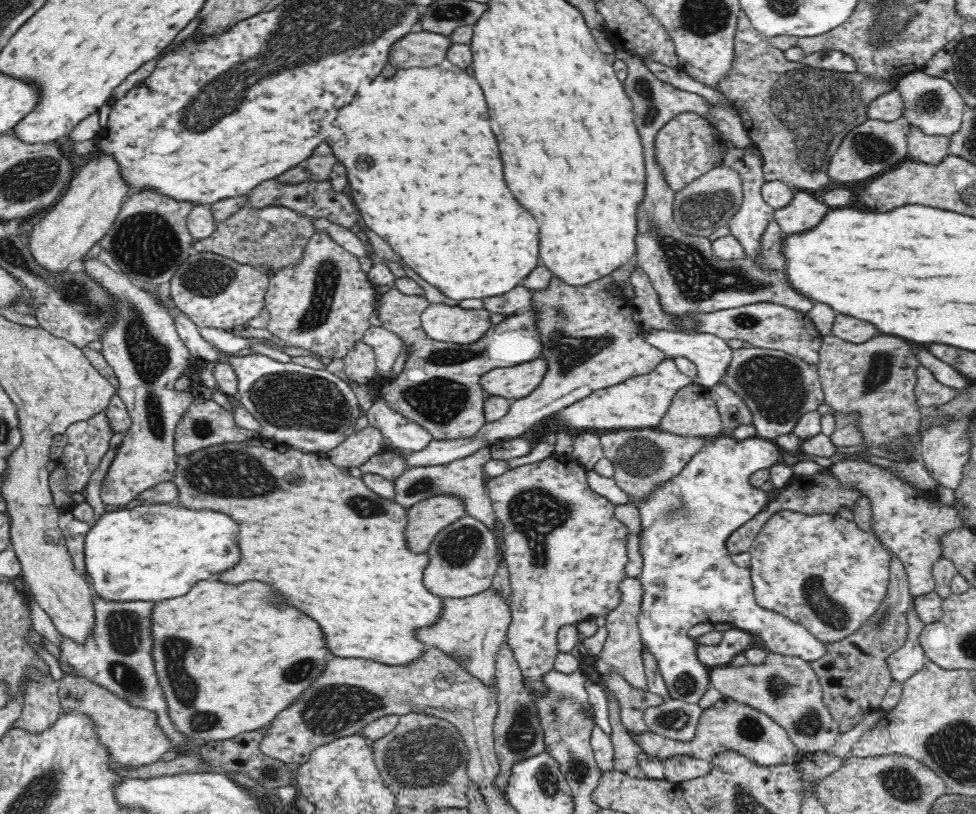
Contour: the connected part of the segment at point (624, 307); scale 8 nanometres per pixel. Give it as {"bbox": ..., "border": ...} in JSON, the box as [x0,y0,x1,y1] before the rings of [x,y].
{"bbox":[400,275,668,470],"border":[[[553,275],[544,288],[531,290],[530,309],[535,312],[536,330],[542,343],[541,356],[548,361],[548,370],[540,386],[524,398],[511,401],[508,412],[494,422],[485,423],[474,438],[442,441],[432,439],[422,450],[400,453],[405,470],[418,468],[418,466],[448,464],[464,458],[482,447],[516,438],[519,434],[533,429],[538,421],[544,420],[549,414],[557,413],[565,406],[570,406],[574,402],[580,401],[581,398],[588,397],[594,391],[652,372],[654,367],[668,356],[645,341],[644,332],[634,319],[634,305],[625,295],[614,293],[616,285],[612,276],[600,278],[600,280],[594,280],[585,285],[570,285],[566,281],[562,281],[562,278],[556,278]]]}

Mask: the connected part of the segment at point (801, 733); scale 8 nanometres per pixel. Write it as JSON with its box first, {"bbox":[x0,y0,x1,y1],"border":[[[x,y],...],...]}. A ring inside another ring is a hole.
{"bbox":[711,652,840,753],"border":[[[773,652],[767,655],[768,658],[762,666],[746,664],[738,667],[711,667],[711,689],[718,690],[724,697],[734,698],[772,717],[788,731],[798,750],[817,753],[830,748],[836,736],[840,734],[839,728],[824,706],[818,677],[809,667],[808,661]]]}

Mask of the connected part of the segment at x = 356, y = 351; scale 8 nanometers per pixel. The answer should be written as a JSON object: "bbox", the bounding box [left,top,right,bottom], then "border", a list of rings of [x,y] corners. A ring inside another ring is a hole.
{"bbox":[342,339,375,383],"border":[[[362,339],[357,340],[342,358],[344,372],[356,383],[364,383],[375,375],[375,352]]]}

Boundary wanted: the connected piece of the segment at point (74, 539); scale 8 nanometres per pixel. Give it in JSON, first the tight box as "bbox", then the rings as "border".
{"bbox":[59,511,91,582],"border":[[[62,511],[60,514],[59,527],[65,538],[67,551],[76,565],[76,570],[82,572],[88,582],[89,578],[87,578],[84,568],[84,541],[91,526],[86,522],[74,519],[70,511]]]}

